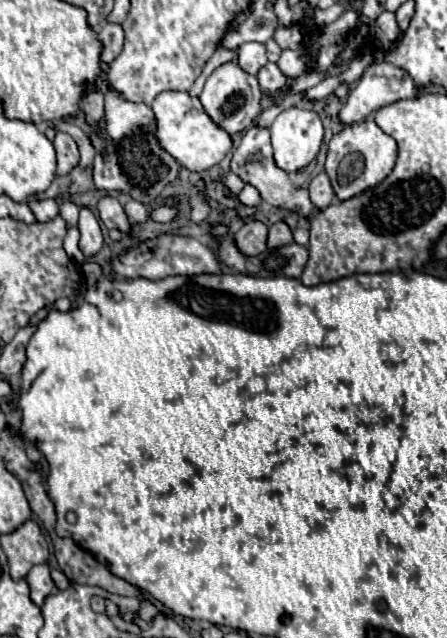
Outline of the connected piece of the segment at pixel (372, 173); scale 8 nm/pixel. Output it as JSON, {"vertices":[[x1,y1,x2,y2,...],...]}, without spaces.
{"vertices":[[364,119,360,123,344,127,328,143,326,173,340,201,350,199,352,195,358,195,364,189,374,187,376,183,382,183,384,177,392,171,394,163,396,163,396,141,390,135,386,135,374,123,374,119]]}

